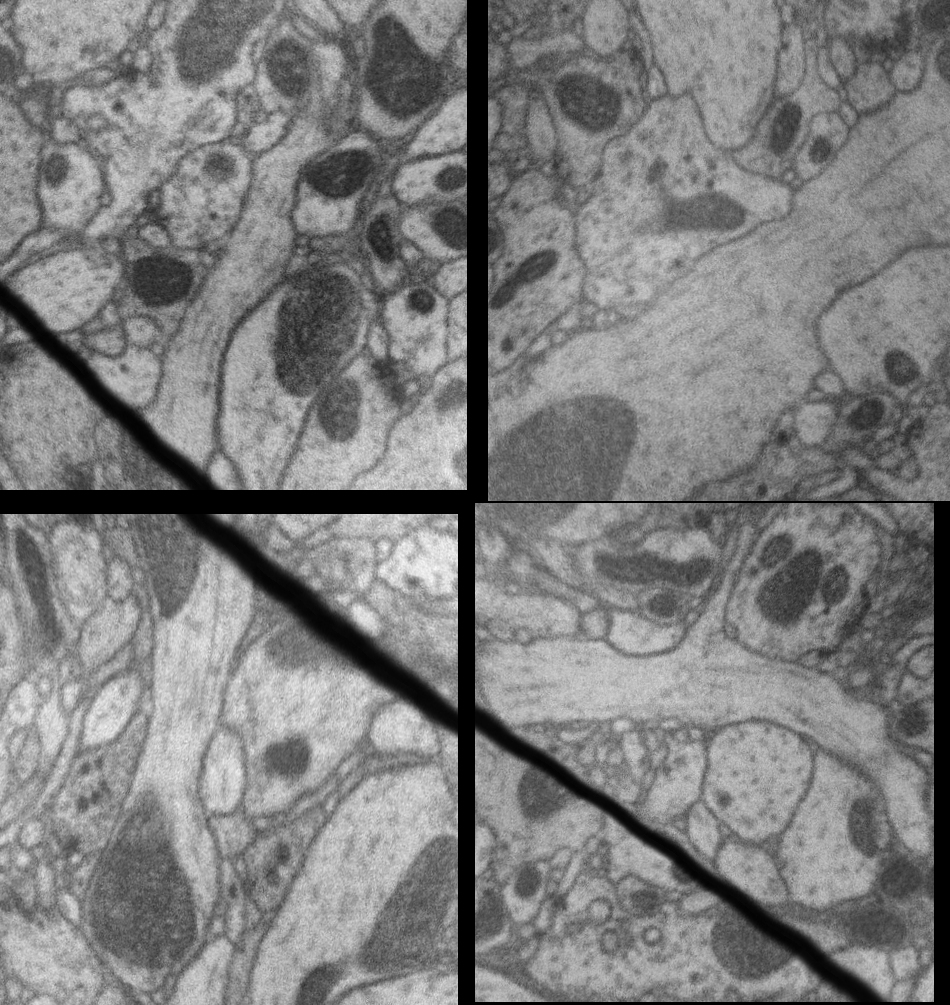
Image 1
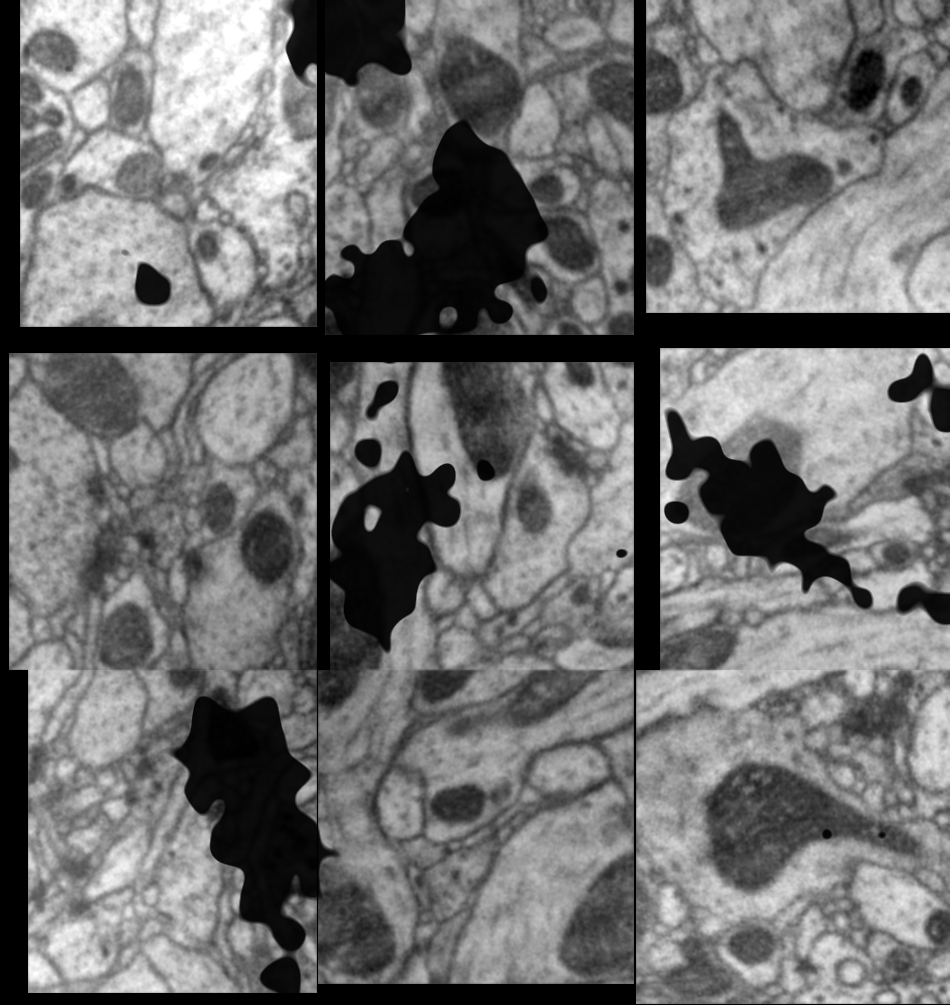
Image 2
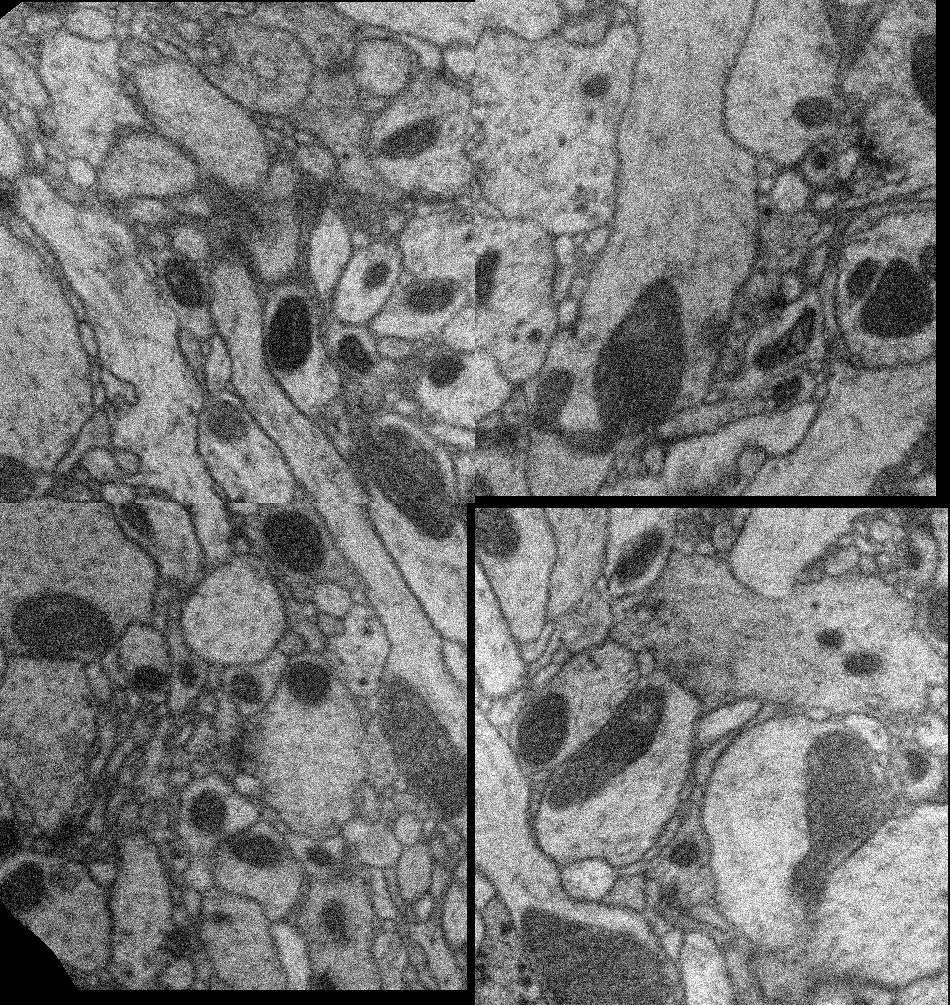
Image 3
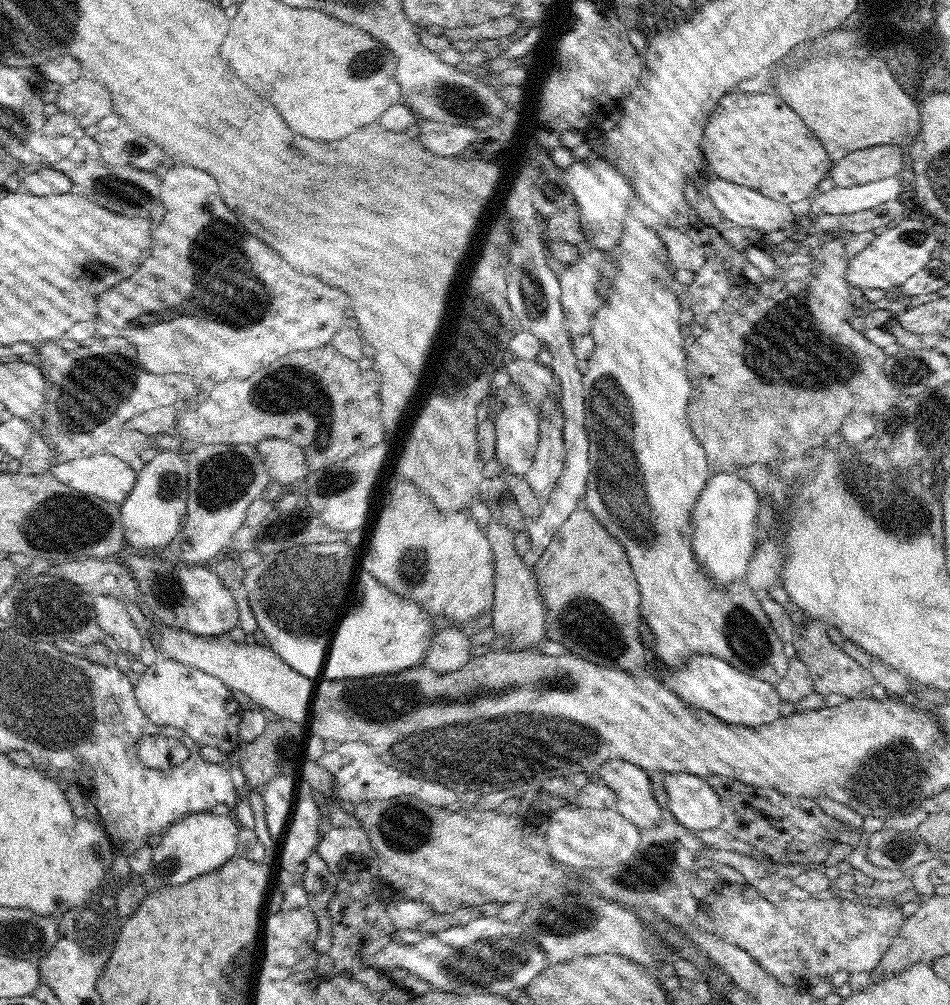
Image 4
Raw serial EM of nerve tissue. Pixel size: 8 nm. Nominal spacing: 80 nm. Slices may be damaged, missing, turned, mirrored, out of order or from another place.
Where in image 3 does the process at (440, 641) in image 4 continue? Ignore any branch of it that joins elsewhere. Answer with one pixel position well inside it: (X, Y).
(458, 660)

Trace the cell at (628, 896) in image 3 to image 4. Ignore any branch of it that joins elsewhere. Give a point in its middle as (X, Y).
(799, 682)

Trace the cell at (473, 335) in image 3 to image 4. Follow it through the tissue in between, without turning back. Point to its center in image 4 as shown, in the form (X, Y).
(288, 464)

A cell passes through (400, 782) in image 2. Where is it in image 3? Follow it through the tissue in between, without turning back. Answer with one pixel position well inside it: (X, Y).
(588, 879)

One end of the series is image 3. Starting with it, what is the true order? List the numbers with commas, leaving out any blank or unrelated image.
3, 1, 2, 4

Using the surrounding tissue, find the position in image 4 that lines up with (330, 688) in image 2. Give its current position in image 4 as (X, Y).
(595, 745)

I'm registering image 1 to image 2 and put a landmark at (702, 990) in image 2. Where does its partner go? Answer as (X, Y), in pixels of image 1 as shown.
(479, 939)

